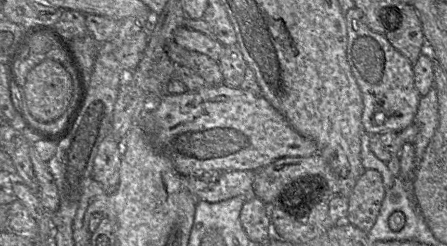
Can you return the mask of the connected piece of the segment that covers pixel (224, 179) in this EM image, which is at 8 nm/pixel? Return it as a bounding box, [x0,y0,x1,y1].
[184,170,254,202]

